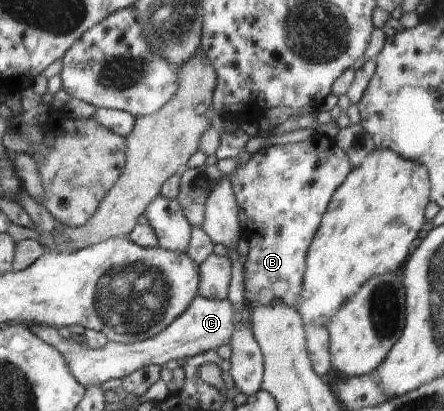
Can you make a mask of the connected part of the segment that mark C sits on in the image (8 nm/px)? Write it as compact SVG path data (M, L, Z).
M197 295L190 307L177 320L174 320L165 330L156 336L146 338L140 342L123 344L108 341L101 348L89 348L87 345L78 344L72 339L63 338L58 332L58 327L45 327L40 330L44 342L56 348L70 372L82 387L96 384L100 386L109 380L122 379L136 370L149 365L164 366L170 360L186 360L196 354L217 350L223 344L229 344L236 322L251 322L250 309L242 312L233 312L232 304L226 300L208 300Z

